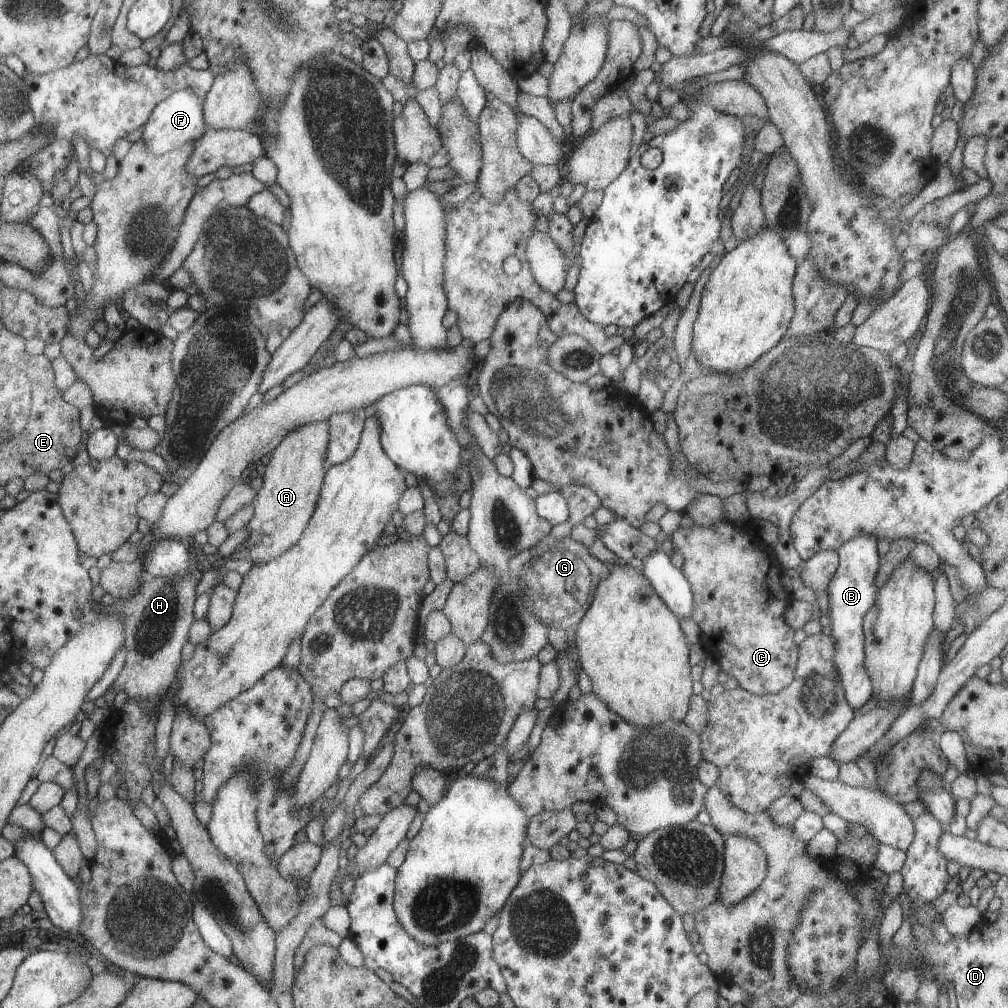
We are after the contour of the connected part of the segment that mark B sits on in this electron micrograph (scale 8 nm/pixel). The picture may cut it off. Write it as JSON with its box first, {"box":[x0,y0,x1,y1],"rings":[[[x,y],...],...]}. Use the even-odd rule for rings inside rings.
{"box":[827,534,880,709],"rings":[[[859,534],[845,542],[838,550],[840,566],[827,588],[831,636],[837,642],[836,668],[843,688],[845,699],[859,709],[873,696],[873,683],[865,664],[865,616],[872,610],[880,592],[875,583],[878,572],[878,548],[876,537]]]}

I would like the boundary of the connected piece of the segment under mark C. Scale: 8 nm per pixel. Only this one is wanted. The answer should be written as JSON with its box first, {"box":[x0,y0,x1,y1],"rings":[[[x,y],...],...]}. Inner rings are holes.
{"box":[672,520,798,695],"rings":[[[722,520],[713,524],[711,527],[701,527],[698,525],[692,525],[691,527],[678,527],[672,534],[672,542],[674,550],[677,550],[682,556],[684,556],[684,563],[681,571],[688,579],[690,586],[693,590],[693,603],[694,608],[691,614],[691,619],[698,624],[701,630],[701,645],[708,652],[708,655],[713,659],[716,659],[719,663],[719,670],[727,674],[729,678],[735,678],[738,681],[740,687],[745,688],[748,692],[755,695],[776,694],[784,690],[793,682],[796,676],[798,660],[798,647],[794,642],[794,629],[784,622],[784,610],[786,606],[790,604],[790,592],[782,585],[780,581],[784,575],[784,569],[777,562],[775,553],[770,550],[760,537],[758,526],[753,521],[750,522],[748,529],[742,530],[735,526],[732,522]],[[716,552],[728,552],[728,574],[724,572],[724,562],[722,558],[718,558]],[[720,626],[726,626],[726,630],[720,634]]]}

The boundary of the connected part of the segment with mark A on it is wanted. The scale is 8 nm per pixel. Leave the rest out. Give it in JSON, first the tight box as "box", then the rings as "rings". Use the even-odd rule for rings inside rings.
{"box":[231,421,330,563],"rings":[[[327,421],[313,422],[304,427],[298,427],[292,431],[280,446],[273,451],[270,463],[266,465],[263,476],[263,485],[256,491],[256,496],[252,501],[253,517],[245,526],[248,531],[248,538],[240,543],[231,554],[232,559],[252,561],[254,563],[267,563],[282,556],[293,544],[296,544],[309,526],[313,512],[317,508],[320,498],[321,488],[324,486],[324,478],[328,472],[327,448],[330,440],[329,423]]]}

